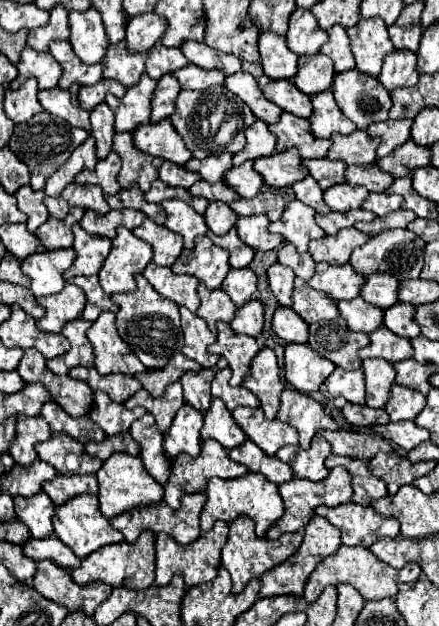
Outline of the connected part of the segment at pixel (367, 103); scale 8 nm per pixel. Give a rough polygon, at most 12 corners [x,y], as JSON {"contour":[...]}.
{"contour":[[356,70],[334,76],[340,110],[360,130],[388,118],[390,94]]}

